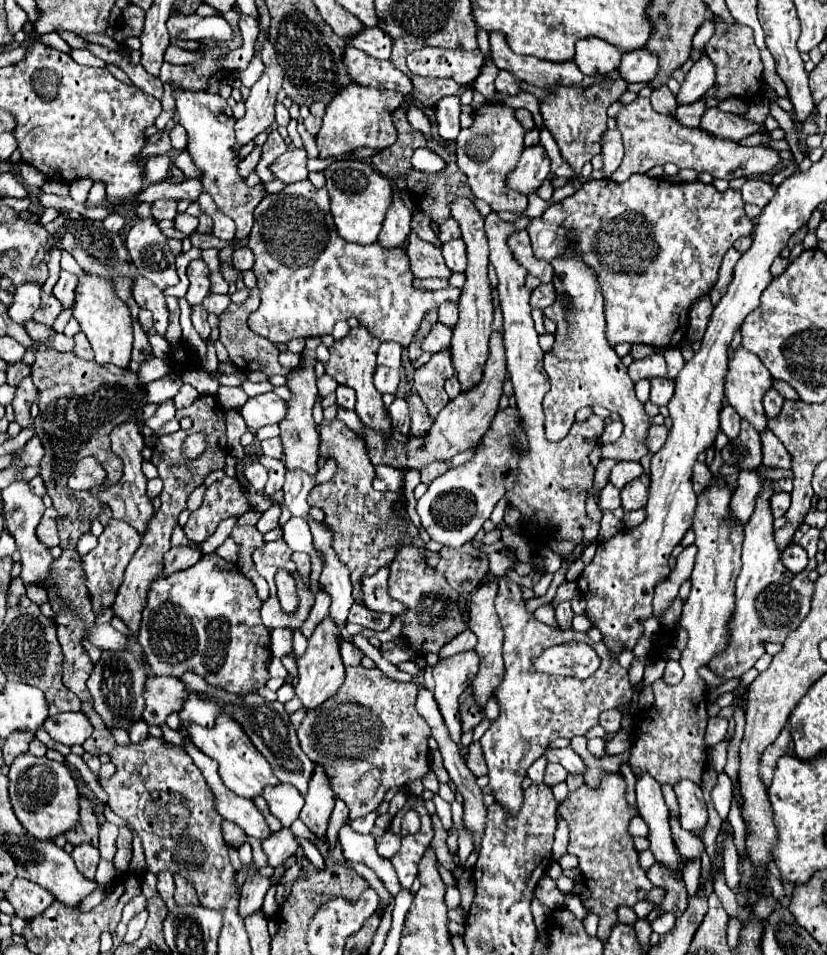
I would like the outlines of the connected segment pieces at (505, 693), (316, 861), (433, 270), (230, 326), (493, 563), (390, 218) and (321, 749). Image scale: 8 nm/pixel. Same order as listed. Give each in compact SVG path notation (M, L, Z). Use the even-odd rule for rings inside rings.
M503 577L499 579L499 593L495 599L495 609L501 617L501 625L505 631L503 643L503 661L505 661L505 675L499 687L495 689L493 697L499 703L499 717L491 723L491 727L481 737L481 747L489 765L489 787L493 789L495 801L501 803L511 815L519 811L523 805L523 789L521 781L527 775L527 769L535 759L543 755L543 751L557 739L557 737L577 737L585 735L599 723L599 715L603 711L621 707L629 703L633 697L633 689L629 683L627 669L623 669L609 653L603 641L593 643L585 633L585 643L595 649L601 659L599 669L587 679L575 677L561 677L561 675L547 675L539 673L533 667L533 659L539 657L549 645L561 645L565 641L583 639L583 633L573 629L559 631L553 629L533 617L531 611L525 607L525 599L521 595L521 585L513 579Z
M299 839L299 843L303 848L304 855L307 859L318 869L323 869L325 867L325 861L318 849L309 841L305 841L305 839Z
M415 233L409 235L407 255L411 259L411 271L415 277L419 277L419 279L423 279L423 277L449 279L451 277L451 271L447 271L447 267L443 263L441 249L437 249L435 245L431 245L427 241L421 241Z
M257 287L249 293L249 297L247 297L245 303L241 303L241 305L235 303L230 304L229 307L219 315L219 331L221 331L219 341L225 345L225 349L227 349L227 353L229 353L229 359L231 359L241 371L245 371L245 373L249 373L249 371L263 371L267 377L287 375L287 367L281 367L279 361L277 361L279 349L277 349L271 341L255 335L255 333L247 327L247 317L249 317L257 307L259 307L259 289L257 289Z
M499 551L489 553L489 573L491 573L495 579L499 579L499 577L503 577L507 571L511 571L511 569L515 567L515 563L517 563L517 559L511 559L511 557L507 557L507 555L499 553Z
M395 189L393 191L393 201L385 213L385 221L383 221L383 229L379 233L379 245L391 249L391 247L399 247L405 243L405 237L409 235L409 221L411 221L411 211L407 209L407 205L403 203L403 195Z
M355 665L347 667L347 677L339 691L319 707L309 709L301 721L297 729L301 749L313 763L325 769L335 797L345 801L349 809L349 819L357 819L369 811L375 811L391 787L403 787L413 779L421 779L431 769L427 747L431 729L415 709L417 693L419 687L413 681L399 683L389 679L377 667L365 669L363 665Z

